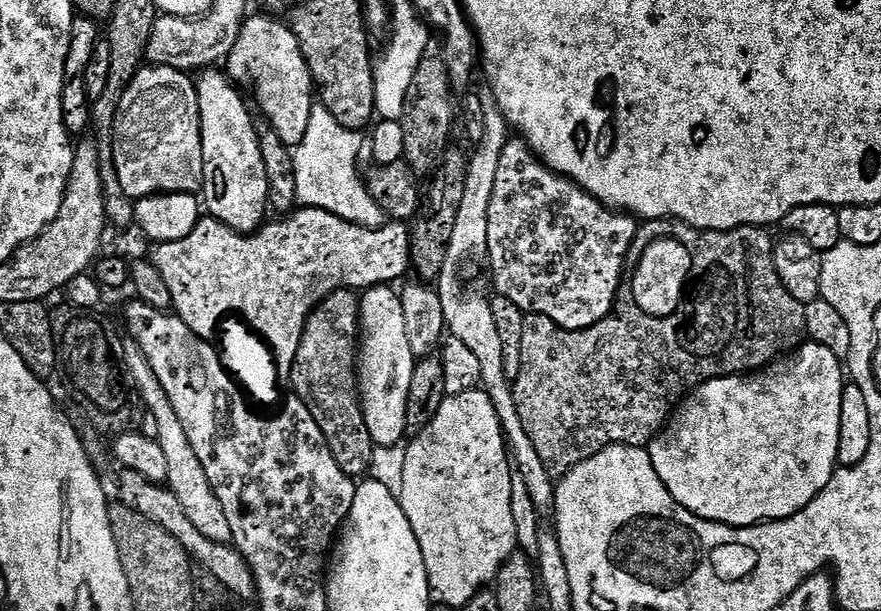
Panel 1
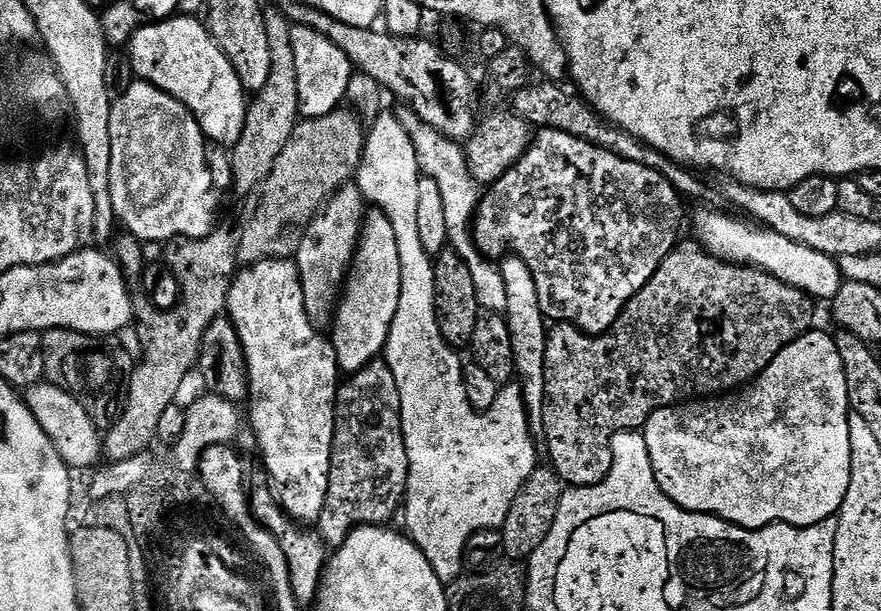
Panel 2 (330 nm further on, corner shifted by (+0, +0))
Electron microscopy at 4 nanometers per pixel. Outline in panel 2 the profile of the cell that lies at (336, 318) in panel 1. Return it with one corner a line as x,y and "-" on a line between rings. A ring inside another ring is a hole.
377,358
349,375
336,389
336,429
332,443
330,482
318,531
329,549
338,550
353,528
366,524
384,526
392,515
401,511
408,491
408,451
404,445
400,391
387,359

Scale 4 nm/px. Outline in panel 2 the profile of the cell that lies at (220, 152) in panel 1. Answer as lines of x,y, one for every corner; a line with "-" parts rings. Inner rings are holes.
184,15
146,24
132,35
132,68
143,83
152,84
185,104
211,143
213,140
231,146
242,138
248,113
246,91
227,54
212,39
207,27

